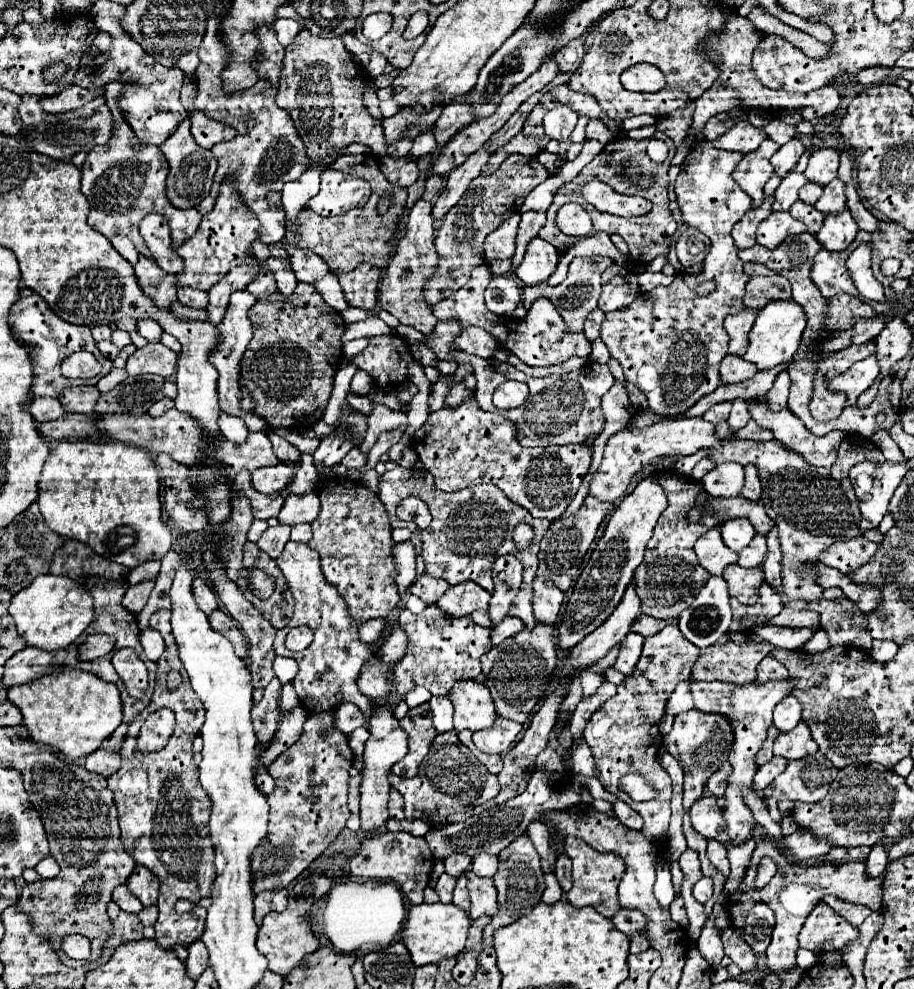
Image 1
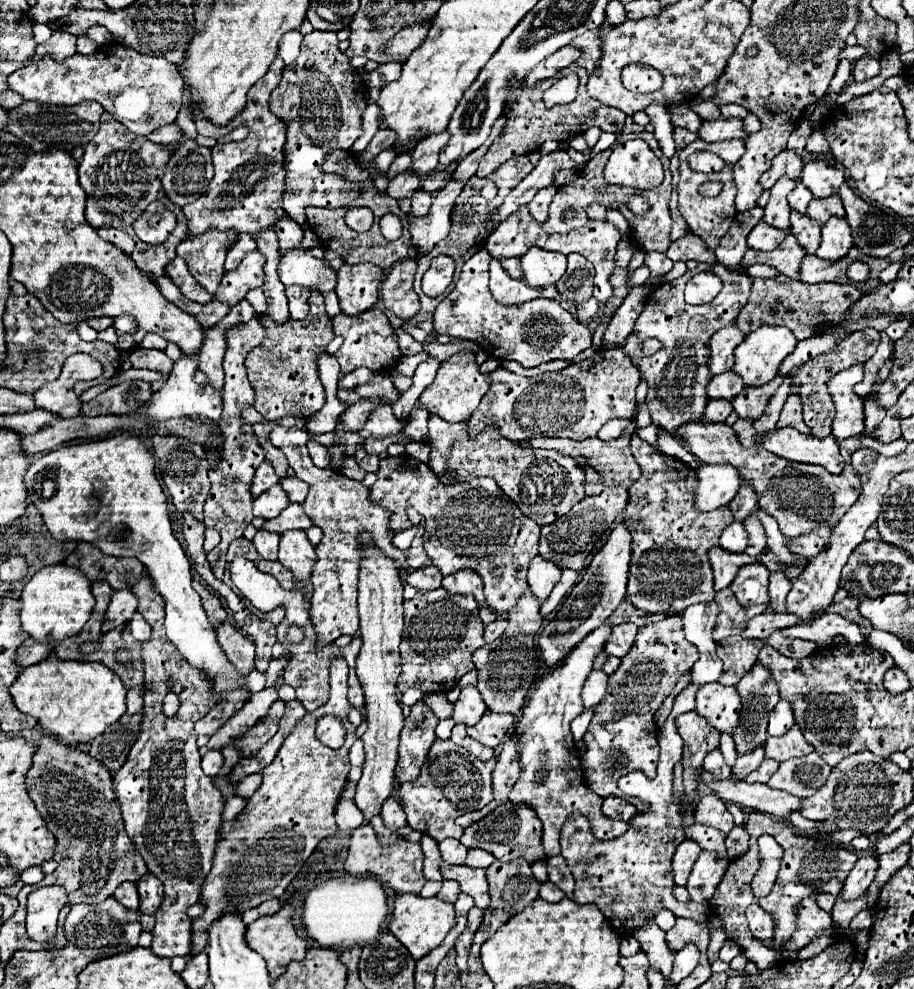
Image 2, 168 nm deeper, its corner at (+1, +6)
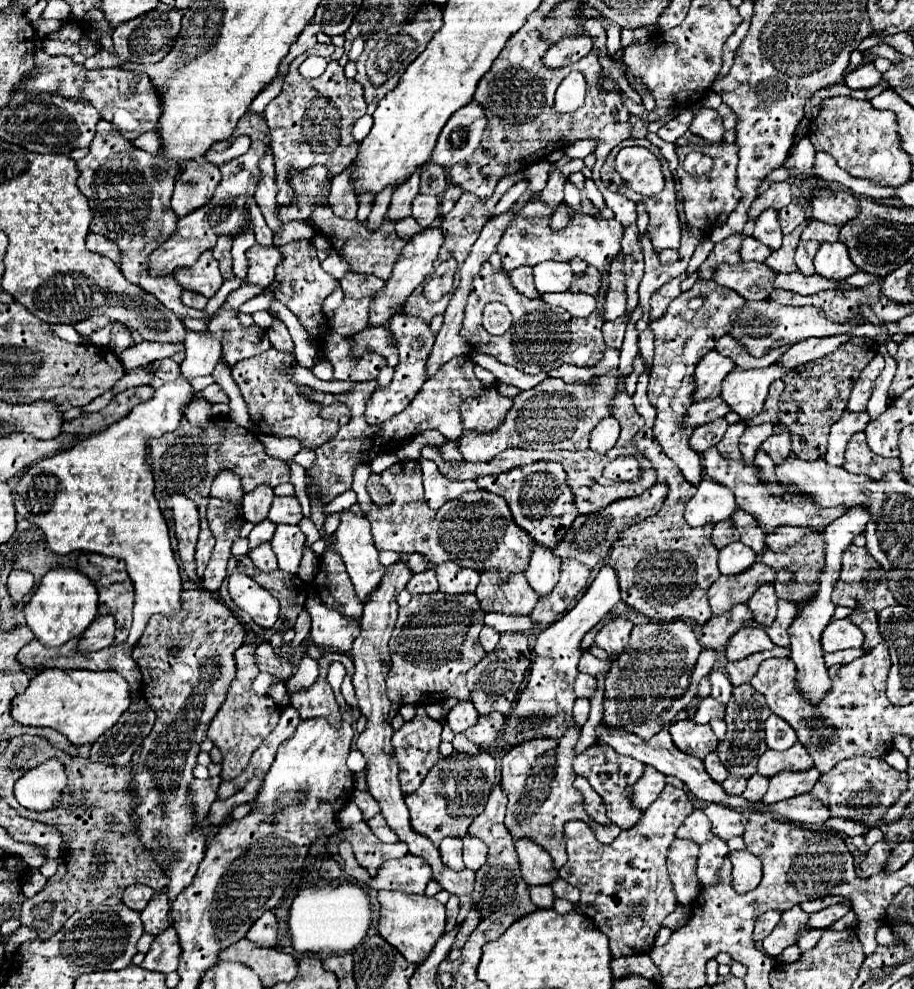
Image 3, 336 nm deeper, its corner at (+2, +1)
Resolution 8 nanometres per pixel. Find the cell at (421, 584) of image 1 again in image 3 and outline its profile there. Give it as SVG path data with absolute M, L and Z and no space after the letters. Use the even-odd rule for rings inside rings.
M432 568L418 572L410 578L410 584L406 584L406 590L410 594L430 594L434 590L438 590L438 580L436 580L436 572Z

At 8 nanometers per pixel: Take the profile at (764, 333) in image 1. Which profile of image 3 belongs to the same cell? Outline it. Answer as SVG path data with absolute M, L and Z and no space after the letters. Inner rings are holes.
M778 362L756 370L742 370L734 366L734 370L722 382L720 396L734 412L740 414L742 420L752 418L758 412L762 412L762 404L766 400L770 384L782 378L784 374L786 374L786 368Z

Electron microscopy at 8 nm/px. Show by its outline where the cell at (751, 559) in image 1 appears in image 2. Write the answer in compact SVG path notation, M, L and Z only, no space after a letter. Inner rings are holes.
M749 515L743 525L745 525L745 531L749 533L749 545L747 545L745 553L751 555L751 557L761 555L761 551L767 547L763 525L759 523L759 519L755 519L755 515Z

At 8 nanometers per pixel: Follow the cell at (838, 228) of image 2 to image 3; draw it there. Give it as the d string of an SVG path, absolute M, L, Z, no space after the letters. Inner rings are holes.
M840 240L838 242L822 242L822 246L814 258L814 266L820 276L832 278L832 280L844 280L858 270L854 266L854 262L850 260L846 244L842 244Z

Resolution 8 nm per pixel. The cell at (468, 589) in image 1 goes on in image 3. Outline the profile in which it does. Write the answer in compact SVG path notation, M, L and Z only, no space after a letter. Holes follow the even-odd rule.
M454 562L442 564L436 568L438 582L440 582L440 592L446 594L466 594L474 592L480 580L480 574L472 568L460 568Z

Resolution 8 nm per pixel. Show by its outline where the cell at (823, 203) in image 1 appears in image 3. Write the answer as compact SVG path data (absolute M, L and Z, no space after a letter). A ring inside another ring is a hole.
M816 218L808 220L808 226L802 232L802 238L806 240L816 240L816 242L834 242L838 240L840 228L836 224L822 224Z

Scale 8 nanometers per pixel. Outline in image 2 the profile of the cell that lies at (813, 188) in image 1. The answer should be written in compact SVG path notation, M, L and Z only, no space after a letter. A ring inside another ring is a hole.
M797 183L797 187L787 195L789 207L797 213L805 213L811 199L813 199L813 195L811 195L811 191L807 191L807 187L803 187L803 183Z

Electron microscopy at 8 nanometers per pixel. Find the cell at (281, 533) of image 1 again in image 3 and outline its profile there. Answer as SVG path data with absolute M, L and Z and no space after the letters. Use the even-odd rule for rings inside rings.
M270 542L260 544L258 548L252 548L248 556L252 558L254 566L258 566L262 572L272 572L272 570L278 568L278 564L276 564L276 556L274 556L274 552L272 552Z

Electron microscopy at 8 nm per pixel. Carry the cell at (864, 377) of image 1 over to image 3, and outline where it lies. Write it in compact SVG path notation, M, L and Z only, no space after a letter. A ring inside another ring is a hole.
M844 410L842 418L832 426L830 430L830 438L828 438L828 452L826 452L826 462L832 466L842 466L844 464L844 452L846 452L846 444L848 440L856 434L862 432L868 426L870 418L867 412L850 412Z

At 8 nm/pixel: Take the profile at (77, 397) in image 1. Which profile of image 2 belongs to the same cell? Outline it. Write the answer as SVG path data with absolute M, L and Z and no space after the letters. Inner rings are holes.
M63 373L57 381L49 383L47 387L41 387L33 393L33 401L37 409L45 409L53 415L59 415L63 419L77 417L81 409L81 399L73 393L73 383L77 377L73 373Z

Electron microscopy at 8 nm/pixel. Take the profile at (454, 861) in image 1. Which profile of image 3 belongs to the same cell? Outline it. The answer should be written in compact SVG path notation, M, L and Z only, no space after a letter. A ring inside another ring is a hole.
M446 838L442 840L442 844L438 846L442 862L452 868L452 870L464 870L464 862L462 862L462 840L460 838Z

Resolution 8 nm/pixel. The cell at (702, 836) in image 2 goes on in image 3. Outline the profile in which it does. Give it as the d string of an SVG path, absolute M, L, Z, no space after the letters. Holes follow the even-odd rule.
M694 810L694 812L684 820L684 824L678 828L678 838L694 840L694 842L698 842L698 844L716 838L716 836L712 834L712 830L710 830L710 822L708 822L704 810Z

